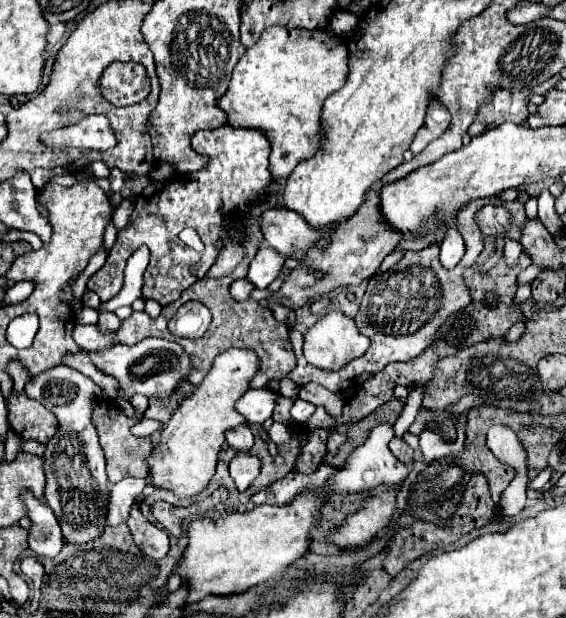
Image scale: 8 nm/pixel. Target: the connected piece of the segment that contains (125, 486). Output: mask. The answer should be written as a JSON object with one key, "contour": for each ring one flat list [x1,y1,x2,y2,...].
{"contour":[[123,478,121,482,111,484,109,504,107,504,107,524,109,526,119,526,127,522,133,500,137,494,143,492,145,484,147,482,143,478]]}

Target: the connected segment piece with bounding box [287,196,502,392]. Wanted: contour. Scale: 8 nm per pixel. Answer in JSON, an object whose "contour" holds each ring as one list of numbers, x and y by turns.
{"contour":[[496,196,473,200,473,204,463,208,463,212,459,214,457,230,461,236,467,236,467,240,465,240,467,250,453,270,447,270,441,266,439,246,433,244,421,252,407,252,401,258,401,262,397,262,391,270,369,278,369,284,367,284,365,296,361,300,359,312,355,316,355,322,357,322,359,332,365,334,371,344,359,360,351,360,351,364,345,364,339,372,327,372,327,370,315,368,303,358,303,352,301,352,303,334,293,328,289,332,289,338,291,338,293,350,297,354,297,366,287,374,287,378,291,378,297,386,315,382,331,392,343,392,347,388,355,388,355,386,363,384,367,378,371,378,373,374,383,370,387,364,411,360,411,358,419,356,427,346,431,346,431,342,435,338,435,330,447,320,447,316,463,310,471,302,469,290,463,282,463,272,465,272,465,268,475,264,475,258,483,250,483,238,481,238,479,226,475,224,473,216,479,208,495,202,502,201]]}

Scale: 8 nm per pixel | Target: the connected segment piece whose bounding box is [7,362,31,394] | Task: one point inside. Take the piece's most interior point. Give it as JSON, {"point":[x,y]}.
{"point":[15,371]}

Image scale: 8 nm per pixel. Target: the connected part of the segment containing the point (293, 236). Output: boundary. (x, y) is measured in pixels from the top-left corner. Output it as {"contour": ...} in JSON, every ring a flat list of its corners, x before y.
{"contour":[[271,208,261,214,261,232,269,246,285,256,303,258,315,242,331,236,333,228,313,230,299,214,283,208]]}

